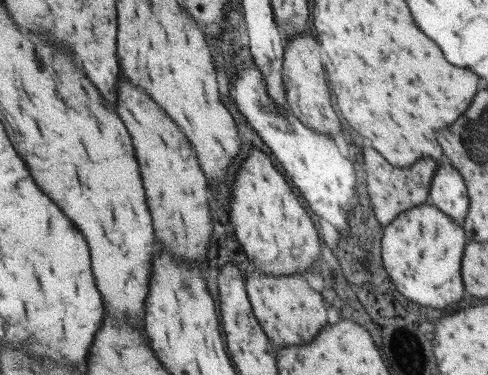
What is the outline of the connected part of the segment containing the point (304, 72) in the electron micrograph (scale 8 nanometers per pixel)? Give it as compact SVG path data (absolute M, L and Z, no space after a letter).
M301 32L300 35L286 40L282 72L287 90L286 104L292 114L310 130L327 134L335 139L342 128L336 112L332 110L332 100L330 100L332 96L326 86L320 46L312 36L304 36L304 32Z

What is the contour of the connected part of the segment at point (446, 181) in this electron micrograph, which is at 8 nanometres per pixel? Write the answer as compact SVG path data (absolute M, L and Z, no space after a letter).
M450 164L438 166L432 178L428 202L462 224L468 212L468 194L462 176Z

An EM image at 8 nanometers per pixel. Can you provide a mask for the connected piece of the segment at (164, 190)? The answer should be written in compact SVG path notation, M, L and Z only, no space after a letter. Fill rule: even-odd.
M121 72L117 81L117 113L125 124L131 136L135 157L137 158L141 177L143 180L146 202L152 217L155 240L159 246L169 250L175 256L187 258L187 262L202 262L203 256L208 252L210 238L213 232L212 219L210 218L210 191L207 178L199 165L196 151L182 134L177 124L173 122L166 111L154 102L137 86L132 86Z

